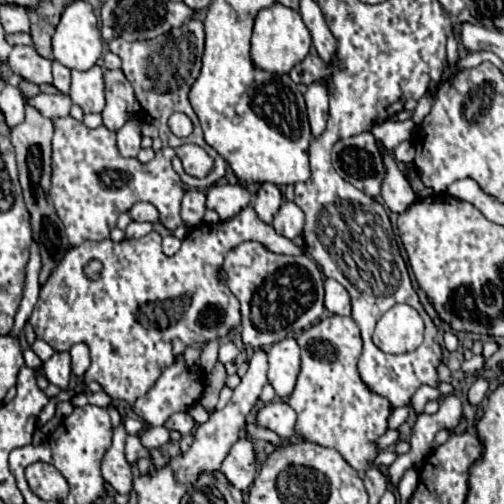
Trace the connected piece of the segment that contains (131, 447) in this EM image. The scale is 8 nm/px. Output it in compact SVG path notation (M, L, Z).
M130 435L126 437L126 457L128 457L128 459L134 457L134 463L136 463L136 459L142 457L151 460L151 455L146 447L142 445L140 437L130 437Z

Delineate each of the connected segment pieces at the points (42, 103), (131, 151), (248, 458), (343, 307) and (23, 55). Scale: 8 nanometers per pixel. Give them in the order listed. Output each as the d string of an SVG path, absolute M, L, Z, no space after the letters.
M38 93L34 97L26 97L24 101L30 103L34 109L38 109L44 117L48 119L56 119L56 117L66 117L70 113L72 101L68 95L46 95L46 93Z
M136 117L128 119L118 131L118 149L122 157L136 157L140 151L140 121Z
M240 437L230 447L220 471L228 477L230 483L234 483L240 491L246 493L256 475L256 457L252 457L252 441Z
M326 279L324 289L326 289L326 303L324 303L326 309L336 315L350 315L348 291L336 279Z
M14 45L10 57L8 57L10 69L24 79L32 83L50 83L52 71L50 71L50 59L44 59L36 53L34 47L28 45Z

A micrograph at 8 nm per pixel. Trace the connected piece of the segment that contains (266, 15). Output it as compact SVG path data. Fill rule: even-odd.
M274 3L272 7L262 9L254 21L252 33L252 61L256 67L274 73L288 73L298 59L304 59L312 47L312 37L308 27L304 25L298 11L284 7L282 3Z

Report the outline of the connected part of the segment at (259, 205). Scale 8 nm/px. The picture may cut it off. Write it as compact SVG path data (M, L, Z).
M272 183L260 185L254 209L256 209L258 217L260 217L264 223L268 223L268 225L272 223L274 215L276 215L278 209L280 209L280 203L282 203L282 193L280 193L280 189L278 189L276 185L272 185Z

